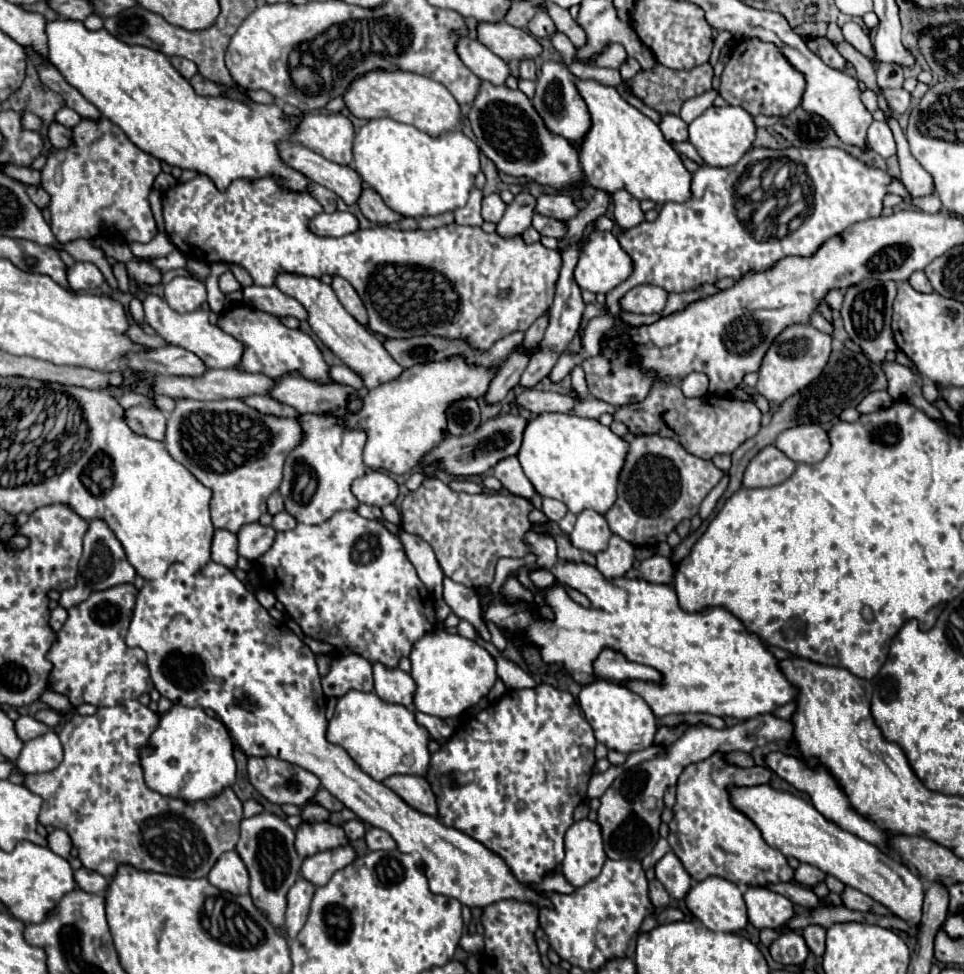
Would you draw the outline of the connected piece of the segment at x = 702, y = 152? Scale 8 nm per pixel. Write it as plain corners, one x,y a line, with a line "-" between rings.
739,106
707,108
689,124
689,142
697,148
699,156
709,166
733,166
751,148
755,140
755,124
747,110

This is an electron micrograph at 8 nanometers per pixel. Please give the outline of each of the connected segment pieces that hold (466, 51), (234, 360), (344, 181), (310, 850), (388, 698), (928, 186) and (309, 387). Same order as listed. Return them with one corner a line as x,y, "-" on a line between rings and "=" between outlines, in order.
463,36
455,44
455,52
463,60
463,64
481,80
489,80
491,84
505,84
509,76
509,66
481,42
=
147,294
143,300
143,308
145,308
147,324
161,338
165,338
165,342
169,342
171,346
179,346
179,348
187,348
189,352
195,352
203,360
203,364
207,364
207,368
235,368
239,364
241,354
243,354
243,344
237,342
233,336
225,334
219,326
209,324
209,304
207,302
203,304
203,308
197,308
195,312
179,314
171,310
171,306
161,296
=
281,142
279,152
285,164
305,174
311,182
333,190
339,198
343,198
347,206
359,202
359,192
363,192
363,180
351,166
339,166
335,162
329,162
297,142
=
303,822
295,830
295,848
301,858
313,856
323,850
333,850
339,846
351,846
357,852
357,856
365,856
369,852
363,838
351,842
351,840
347,840
343,828
335,826
331,822
315,822
315,824
=
383,664
373,666
373,678
375,678
375,694
389,704
401,704
405,708
413,706
415,696
415,682
409,674
403,670
385,670
=
889,108
889,114
885,118
885,122
889,124
895,142
897,142
897,160
899,160
899,168
901,168
901,176
899,180
903,182
903,186
909,190
909,194
913,198
917,196
927,196
933,192
933,178
931,174
913,158
913,154
909,152
909,144
905,140
905,134
895,118
895,114
=
287,376
287,380
279,380
279,384
275,384
275,388
271,388
271,392
267,394
279,400
281,404
293,406
299,414
305,414
305,412
327,412
341,408
351,392
365,396
365,390
353,390
351,386
345,384
321,386
317,382
309,382
299,376

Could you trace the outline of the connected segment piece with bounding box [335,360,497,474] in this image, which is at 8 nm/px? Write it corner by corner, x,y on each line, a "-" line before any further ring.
439,360
431,364
415,364
411,368
405,368
399,380
391,380
369,390
369,394
363,398
365,404
359,414
347,416
345,410
339,410
335,414
339,420
345,420
351,428
361,428
367,432
363,460
369,468
383,468
391,474
405,474
417,470
419,460
427,452
431,452
431,448
437,448
443,442
443,436
447,434
447,404
451,404
451,400
463,400
463,396
475,396
475,400
479,400
487,392
495,374
497,372
487,372
487,368
471,368
467,360

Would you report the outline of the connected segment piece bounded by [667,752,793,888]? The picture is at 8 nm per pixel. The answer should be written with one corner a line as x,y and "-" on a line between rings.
715,752
711,760
701,760
699,764
689,764
679,780
677,780
677,802
673,806
673,820
669,824
669,846
683,862
685,870
693,880
705,880
709,876
721,876
733,884
739,884
743,888
747,886
765,886
765,884
781,884
793,880
793,868
787,864
787,858
777,850
771,848
759,828
731,804
731,788
741,786
755,786
755,784
771,784
773,772
767,766
751,766
741,768
725,762
723,752

